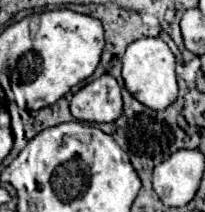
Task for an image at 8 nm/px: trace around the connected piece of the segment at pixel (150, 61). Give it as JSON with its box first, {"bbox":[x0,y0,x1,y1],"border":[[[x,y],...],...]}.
{"bbox":[122,38,178,110],"border":[[[140,38],[132,42],[126,48],[126,54],[122,58],[122,78],[126,90],[144,106],[152,110],[164,110],[168,108],[176,96],[178,96],[178,86],[176,86],[176,60],[172,50],[162,38]]]}

